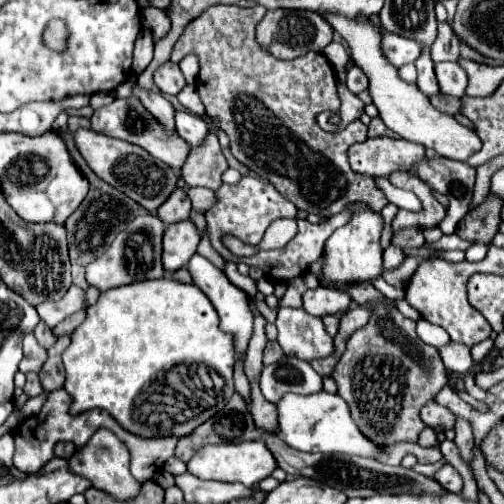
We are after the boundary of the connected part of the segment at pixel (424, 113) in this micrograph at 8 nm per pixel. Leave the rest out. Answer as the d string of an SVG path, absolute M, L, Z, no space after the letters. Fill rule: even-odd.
M328 15L326 21L334 27L334 31L338 31L348 41L348 45L352 49L352 61L368 75L372 101L378 107L378 113L380 113L380 117L388 129L392 129L400 137L406 135L408 141L420 143L428 149L434 149L440 157L454 159L454 161L466 161L470 155L474 155L482 147L480 137L472 129L458 123L452 115L440 113L438 109L434 109L430 105L428 97L416 85L400 81L398 69L388 65L384 55L380 53L382 33L376 27L372 27L368 19L348 21L346 17Z

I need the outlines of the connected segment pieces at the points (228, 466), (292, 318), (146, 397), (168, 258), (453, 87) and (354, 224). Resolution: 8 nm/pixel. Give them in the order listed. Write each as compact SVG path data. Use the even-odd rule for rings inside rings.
M244 441L244 443L218 443L218 445L204 445L190 461L188 471L200 479L214 479L226 483L242 483L246 487L258 485L262 479L270 477L272 471L278 467L276 459L272 457L270 449L264 441Z
M280 307L276 315L278 343L286 355L304 361L328 357L334 349L332 337L324 331L322 319L306 313L304 309Z
M168 277L130 283L100 293L100 299L88 311L62 355L66 369L64 389L72 395L72 415L98 407L106 409L124 429L140 437L182 437L230 401L234 393L234 337L220 331L214 305L196 285L184 285ZM216 375L222 377L222 387L214 385Z
M184 219L166 227L164 233L164 253L162 263L166 273L172 273L188 263L196 253L200 241L200 231L192 219Z
M452 61L436 63L434 71L436 71L438 85L440 85L442 93L448 93L448 95L454 95L454 97L462 97L464 95L466 73L464 73L464 69L460 69L458 63L452 63Z
M358 209L350 215L350 221L338 227L326 241L324 247L324 275L336 283L368 281L382 273L382 245L380 237L384 231L384 217L372 209Z

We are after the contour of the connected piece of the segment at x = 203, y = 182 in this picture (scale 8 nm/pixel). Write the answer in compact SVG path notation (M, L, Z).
M208 133L208 145L204 149L192 149L182 165L182 177L188 187L220 189L222 173L228 169L228 161L214 133Z

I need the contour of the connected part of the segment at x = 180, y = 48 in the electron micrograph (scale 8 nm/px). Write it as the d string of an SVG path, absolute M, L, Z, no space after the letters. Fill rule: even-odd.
M214 5L214 7L206 9L198 19L194 19L194 21L190 21L190 23L186 25L184 33L180 35L180 39L176 41L176 45L174 45L174 49L172 49L170 61L178 64L180 60L182 60L182 57L188 55L188 53L196 53L196 55L200 57L200 73L198 73L198 79L196 79L196 89L198 89L198 95L200 95L204 107L206 107L206 113L208 113L210 117L218 119L218 121L220 121L220 129L230 137L230 153L232 153L240 163L244 163L248 169L252 169L260 179L272 183L272 185L278 189L278 193L284 195L288 201L296 203L296 205L298 205L298 203L310 203L310 207L312 207L310 213L324 215L324 217L334 217L334 215L340 213L346 205L350 205L350 203L354 203L354 201L364 201L364 203L368 203L368 207L372 207L372 209L382 209L388 201L386 201L386 197L378 191L374 179L368 177L368 175L358 175L358 173L354 173L352 167L350 167L350 163L348 163L348 147L354 145L354 143L358 143L358 141L364 141L364 139L366 139L366 125L364 125L362 121L354 121L354 123L350 123L348 129L344 129L344 131L326 133L326 131L322 131L322 129L318 127L318 123L316 123L316 119L314 119L320 111L330 111L332 113L330 122L334 125L340 123L339 108L341 102L338 93L336 93L336 77L334 77L334 71L332 71L328 59L326 59L322 53L306 53L304 57L296 57L294 61L280 61L280 59L276 59L274 55L270 55L270 53L268 53L266 49L262 49L260 43L256 41L256 25L258 25L260 19L264 17L264 13L266 13L266 9L264 9L262 5L248 7L248 9L238 7L238 5Z

